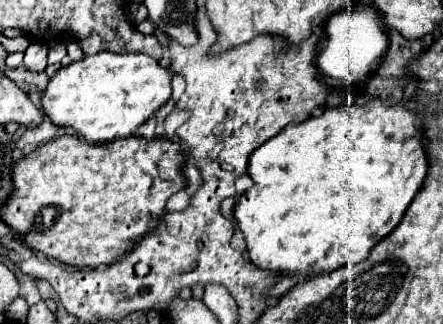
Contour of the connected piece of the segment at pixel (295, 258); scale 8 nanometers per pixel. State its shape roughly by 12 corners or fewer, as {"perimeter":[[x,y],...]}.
{"perimeter":[[329,108],[251,154],[249,260],[357,264],[427,176],[419,114]]}

